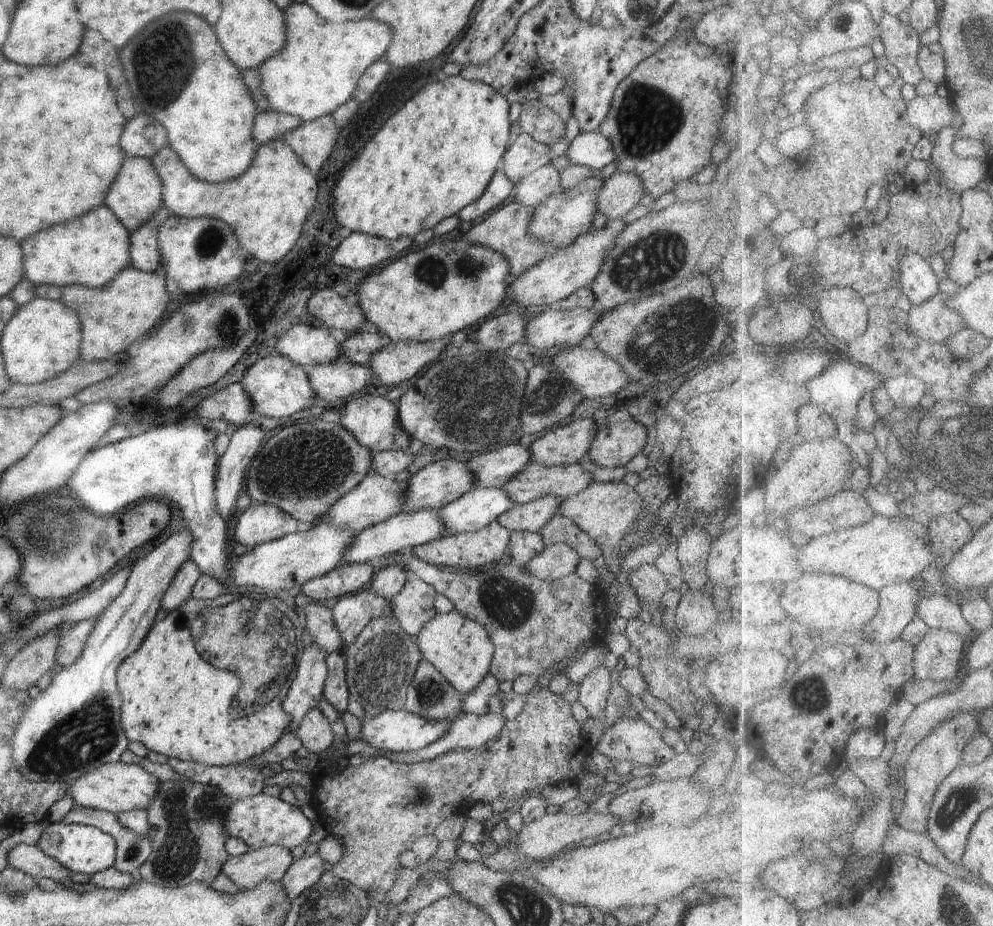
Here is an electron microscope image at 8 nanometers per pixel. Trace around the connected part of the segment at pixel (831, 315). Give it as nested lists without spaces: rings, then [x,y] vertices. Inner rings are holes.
[[[832,288],[824,292],[820,310],[828,328],[844,342],[862,336],[871,321],[866,300],[854,288]]]

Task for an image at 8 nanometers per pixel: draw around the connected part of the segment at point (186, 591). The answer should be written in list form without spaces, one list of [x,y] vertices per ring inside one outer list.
[[[192,559],[182,563],[162,597],[161,608],[169,613],[177,609],[186,599],[191,598],[194,583],[202,573]]]

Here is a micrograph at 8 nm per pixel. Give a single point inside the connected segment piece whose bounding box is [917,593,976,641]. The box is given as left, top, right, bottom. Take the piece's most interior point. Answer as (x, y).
(937, 609)

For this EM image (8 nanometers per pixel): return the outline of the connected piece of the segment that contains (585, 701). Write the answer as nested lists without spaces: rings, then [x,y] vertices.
[[[605,664],[591,671],[579,686],[580,704],[592,718],[602,719],[611,689],[611,675]]]

